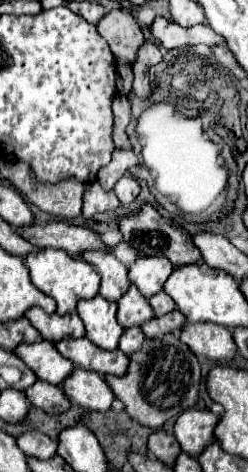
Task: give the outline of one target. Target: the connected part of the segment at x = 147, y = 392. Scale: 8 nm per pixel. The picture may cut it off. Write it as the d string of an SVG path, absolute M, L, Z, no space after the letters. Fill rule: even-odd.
M166 333L154 339L146 337L140 349L130 355L126 375L104 377L114 397L124 403L124 411L134 421L152 429L160 429L170 417L176 417L182 411L192 409L196 405L200 379L200 363L196 355L190 351L190 347L186 347L180 341L178 333Z

